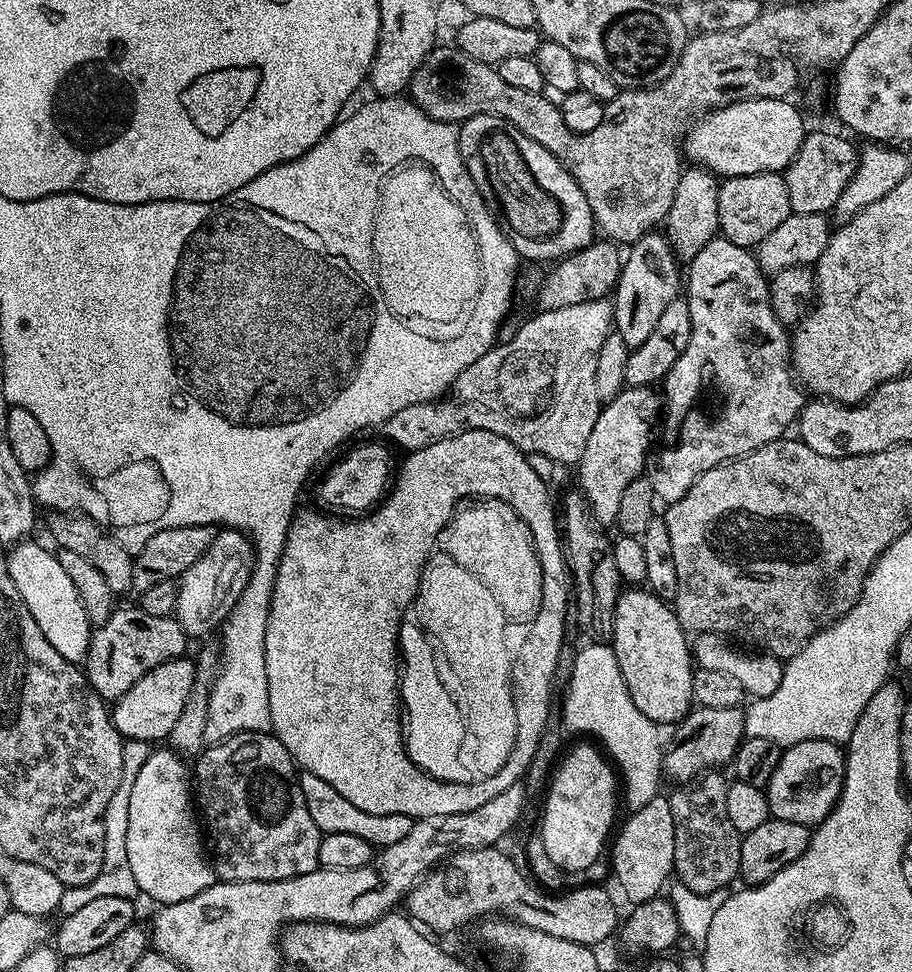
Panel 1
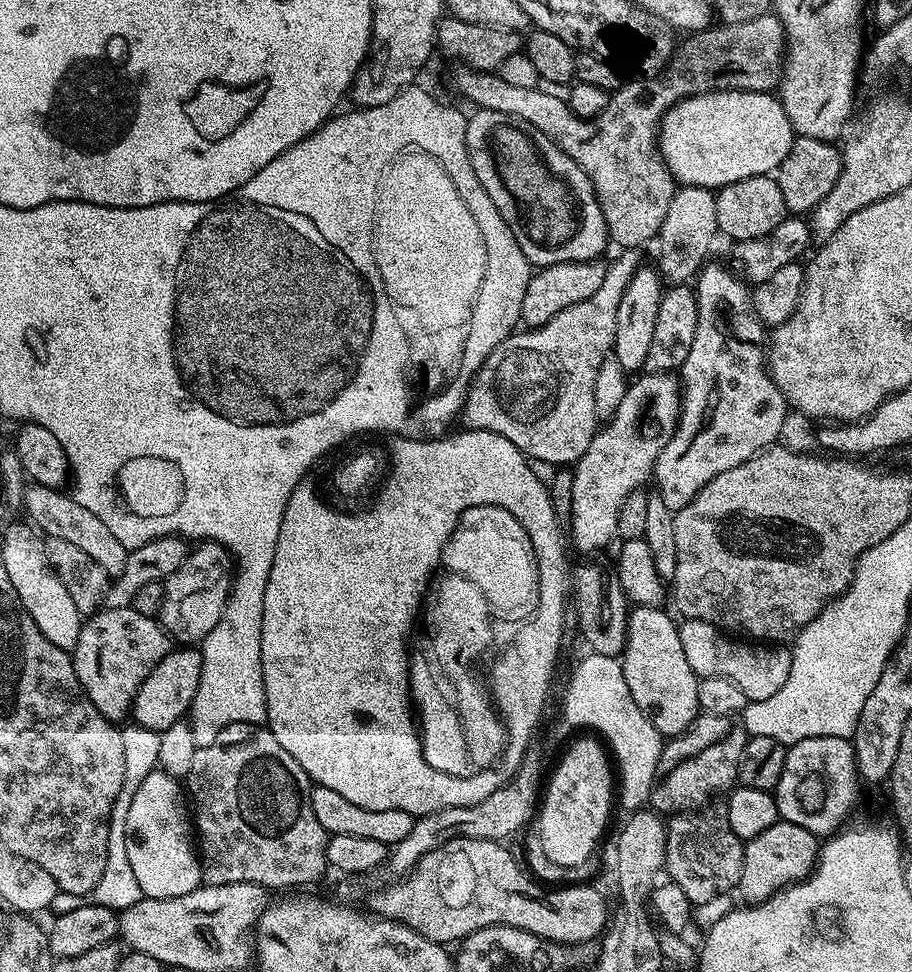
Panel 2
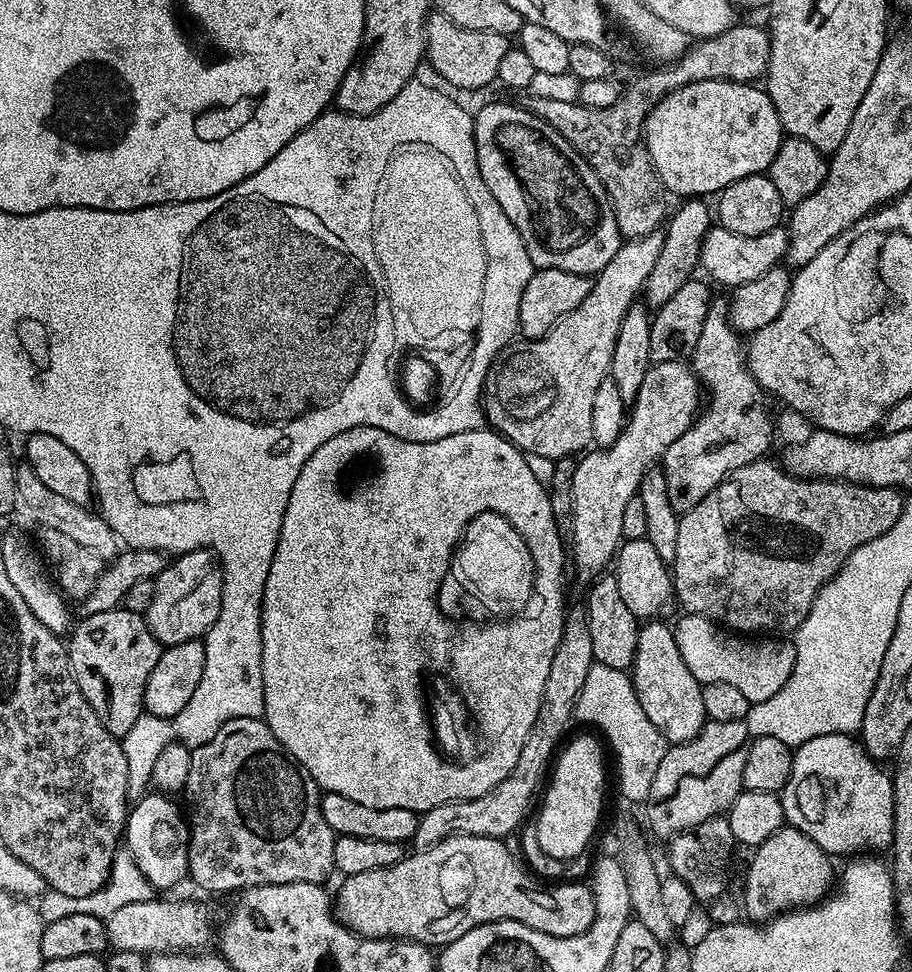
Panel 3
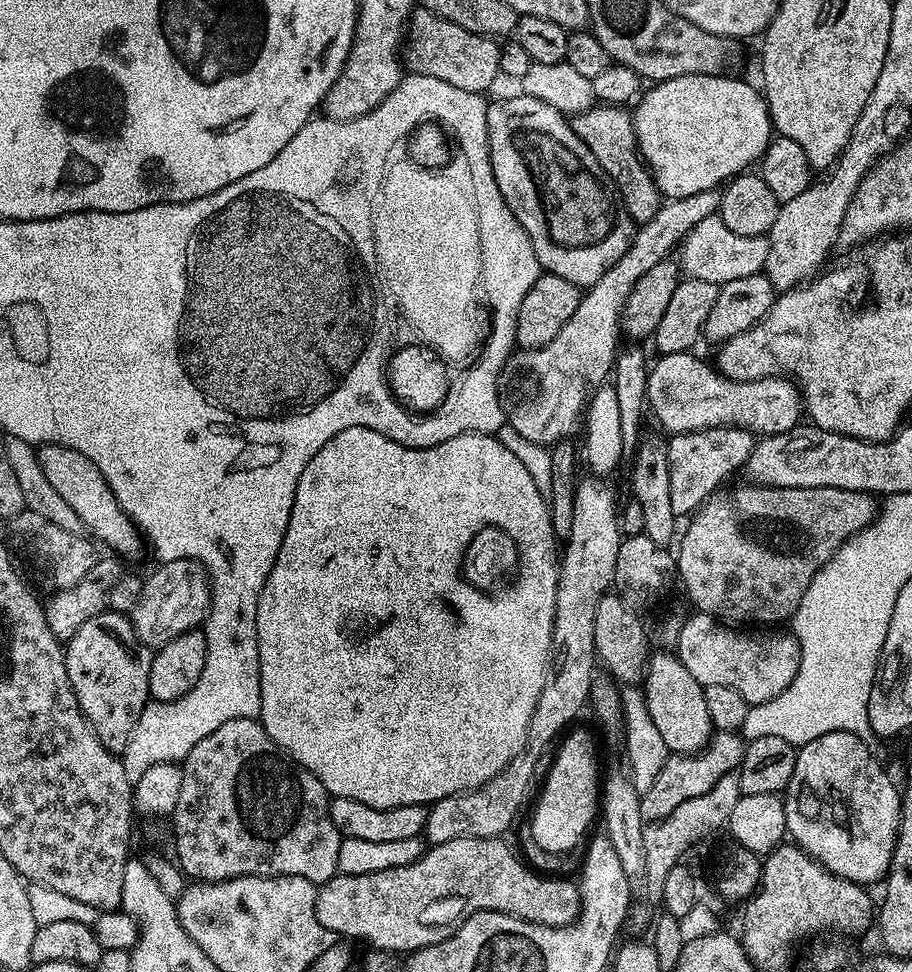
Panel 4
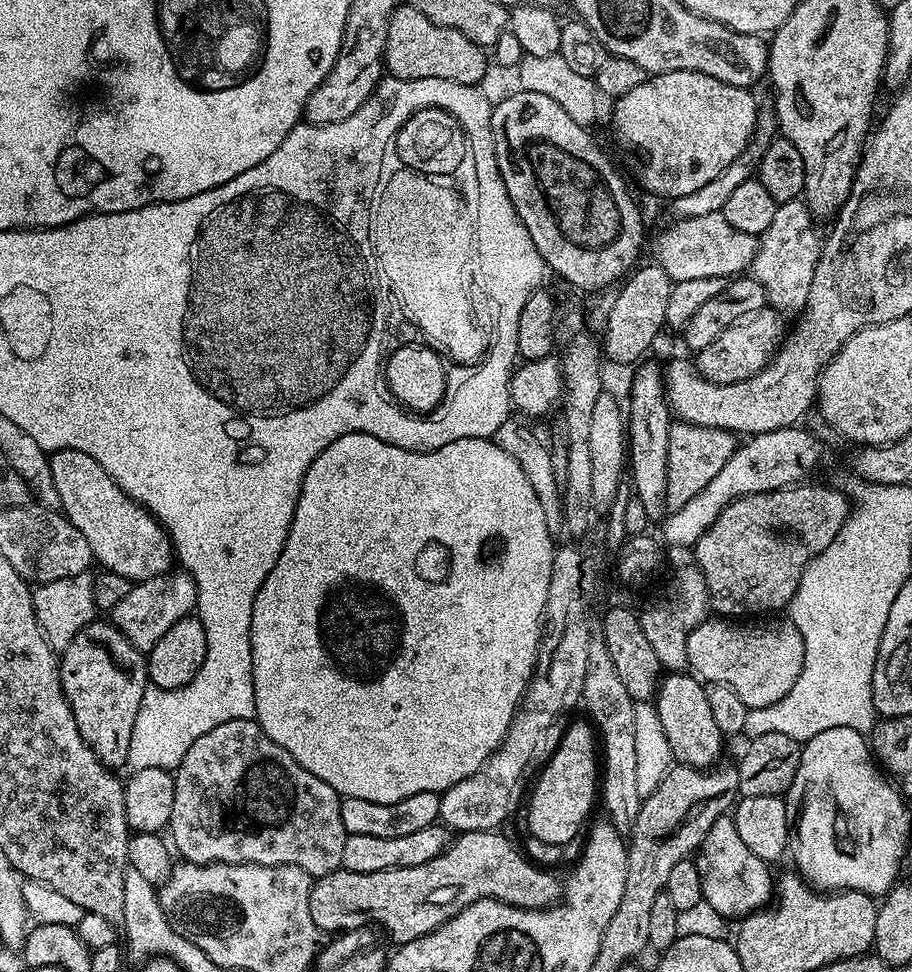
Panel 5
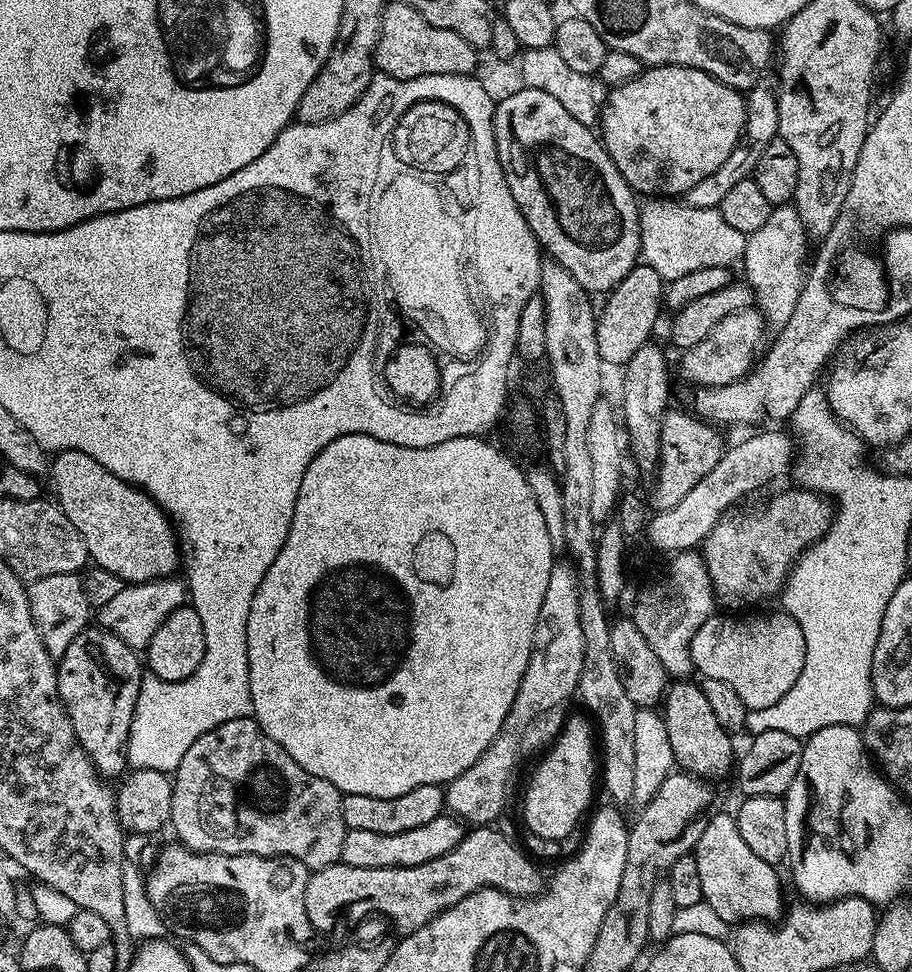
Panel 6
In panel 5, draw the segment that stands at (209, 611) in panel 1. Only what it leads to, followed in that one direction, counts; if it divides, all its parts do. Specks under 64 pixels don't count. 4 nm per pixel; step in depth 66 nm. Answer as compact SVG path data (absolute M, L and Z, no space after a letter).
M169 570L162 576L133 583L130 594L110 609L111 623L134 645L147 654L152 647L183 616L189 615L196 606L196 584L191 575L183 570Z

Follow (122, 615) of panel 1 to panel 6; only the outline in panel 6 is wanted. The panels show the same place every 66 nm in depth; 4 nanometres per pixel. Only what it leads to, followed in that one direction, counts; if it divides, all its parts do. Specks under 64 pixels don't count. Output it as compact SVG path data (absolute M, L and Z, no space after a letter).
M81 634L66 646L66 654L58 662L56 685L72 733L89 765L101 777L119 777L128 764L128 731L142 679L142 660L116 636L88 635Z

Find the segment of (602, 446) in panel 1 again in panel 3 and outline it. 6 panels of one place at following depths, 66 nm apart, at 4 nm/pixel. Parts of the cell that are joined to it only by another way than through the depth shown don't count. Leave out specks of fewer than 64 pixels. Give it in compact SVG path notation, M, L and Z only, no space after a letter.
M683 360L653 364L642 381L642 390L638 390L638 398L630 405L624 429L614 443L608 448L597 447L596 452L585 451L575 461L576 469L572 472L570 560L587 578L599 577L607 569L604 567L613 563L617 549L624 540L622 513L626 511L626 502L638 495L642 474L646 474L646 470L663 457L675 440L686 434L701 411L701 381L688 366Z

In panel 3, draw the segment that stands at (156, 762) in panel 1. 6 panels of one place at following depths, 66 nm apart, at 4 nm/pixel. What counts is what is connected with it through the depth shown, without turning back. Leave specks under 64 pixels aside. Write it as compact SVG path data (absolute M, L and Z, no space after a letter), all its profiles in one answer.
M155 790L141 795L137 800L140 801L136 805L131 805L132 813L127 813L126 816L123 843L153 889L172 888L188 876L189 831L185 813L179 803L176 805L172 801L175 799L171 795Z

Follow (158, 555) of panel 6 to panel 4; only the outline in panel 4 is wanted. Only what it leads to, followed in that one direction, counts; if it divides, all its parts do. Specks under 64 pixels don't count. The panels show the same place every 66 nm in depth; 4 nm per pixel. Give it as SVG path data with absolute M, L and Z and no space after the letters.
M42 444L36 448L36 457L46 473L46 478L54 490L65 500L68 505L74 506L74 514L78 514L81 525L88 528L87 535L93 541L102 543L108 547L109 553L132 560L140 551L145 551L146 544L142 539L139 528L132 519L120 509L114 494L107 482L102 478L98 466L86 458L84 452L70 450L70 446L61 444Z

